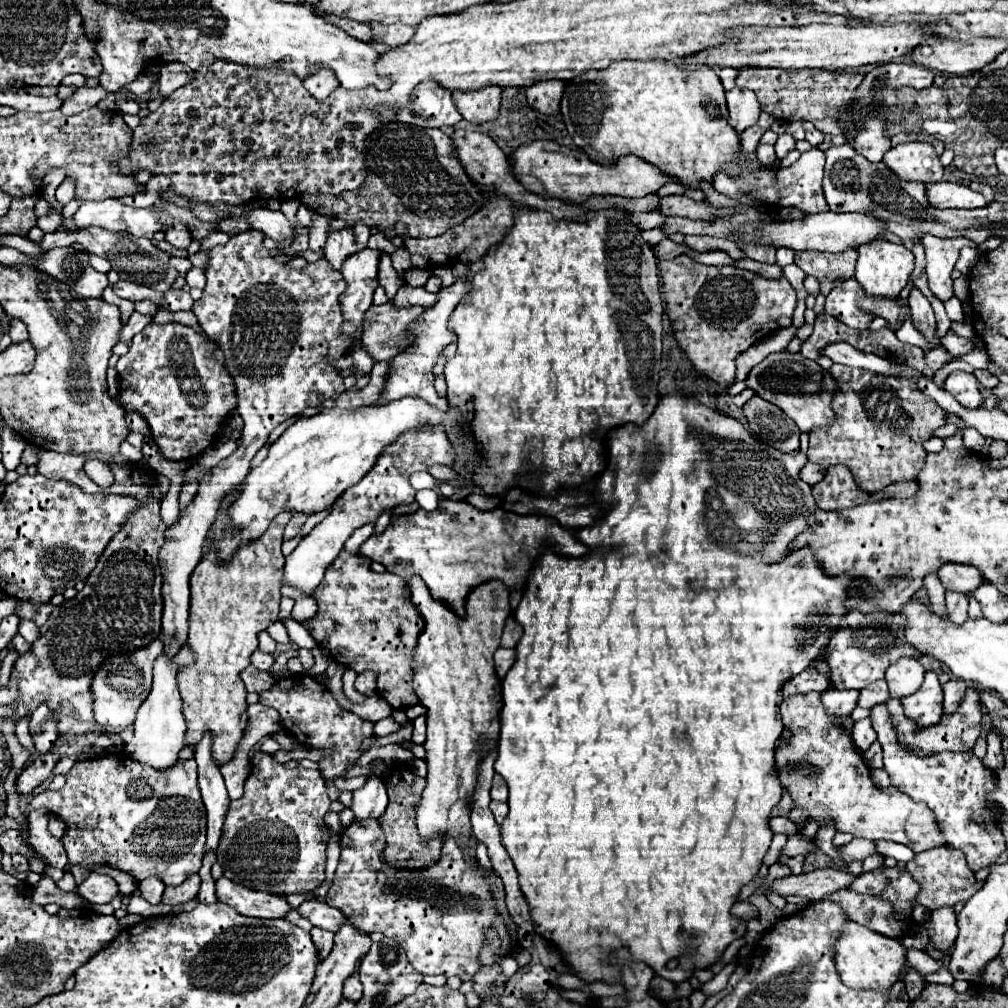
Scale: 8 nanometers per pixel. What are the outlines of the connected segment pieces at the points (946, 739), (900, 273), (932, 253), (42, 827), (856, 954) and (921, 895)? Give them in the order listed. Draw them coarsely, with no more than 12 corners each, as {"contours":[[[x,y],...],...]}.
{"contours":[[[976,690],[954,716],[926,730],[908,720],[890,698],[898,740],[918,756],[968,752],[980,736]],[[872,240],[858,248],[856,282],[866,296],[898,298],[914,254]],[[926,236],[926,274],[940,302],[954,298],[950,274],[964,238]],[[48,810],[28,814],[28,844],[54,868],[66,868],[62,842],[48,832]],[[846,922],[834,962],[852,990],[888,992],[906,948]],[[960,850],[920,852],[908,872],[916,906],[968,902],[980,888]]]}

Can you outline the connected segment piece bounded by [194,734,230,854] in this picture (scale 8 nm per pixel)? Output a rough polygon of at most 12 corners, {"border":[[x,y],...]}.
{"border":[[196,748],[198,782],[208,816],[204,854],[216,852],[230,798],[210,752]]}

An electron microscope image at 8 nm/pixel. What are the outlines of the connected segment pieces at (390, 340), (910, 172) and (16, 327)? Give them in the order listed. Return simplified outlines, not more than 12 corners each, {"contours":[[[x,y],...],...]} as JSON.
{"contours":[[[372,306],[362,322],[370,356],[392,360],[424,308]],[[926,142],[890,148],[882,160],[900,180],[940,182]],[[12,320],[12,344],[26,340],[26,326],[20,320]]]}

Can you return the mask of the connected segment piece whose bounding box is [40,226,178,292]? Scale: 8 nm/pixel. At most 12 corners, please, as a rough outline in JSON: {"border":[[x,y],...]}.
{"border":[[94,226],[52,232],[48,252],[80,242],[122,280],[166,292],[178,278],[170,252]]}

